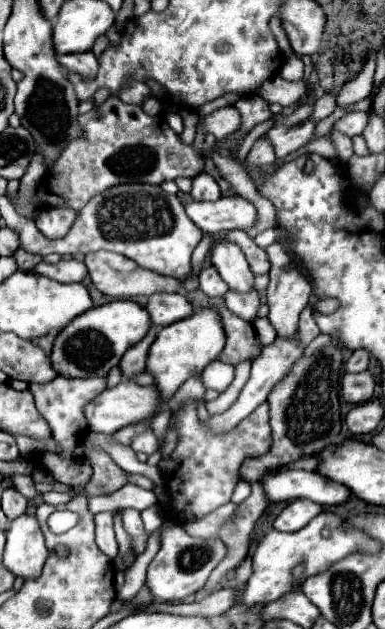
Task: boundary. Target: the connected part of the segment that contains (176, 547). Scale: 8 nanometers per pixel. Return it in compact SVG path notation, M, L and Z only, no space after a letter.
M181 526L163 530L161 550L147 568L147 586L157 600L181 600L203 588L211 570L227 556L227 546L219 538L193 538Z

